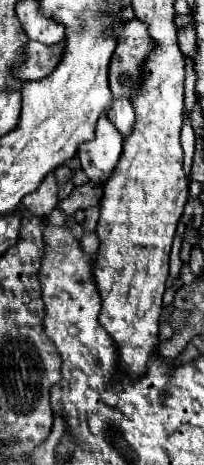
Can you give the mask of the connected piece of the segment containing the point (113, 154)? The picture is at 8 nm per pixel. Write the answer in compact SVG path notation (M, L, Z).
M103 116L95 128L95 140L79 146L79 160L83 172L89 176L91 182L107 182L111 172L115 170L119 156L121 156L123 136L119 136L117 128Z

